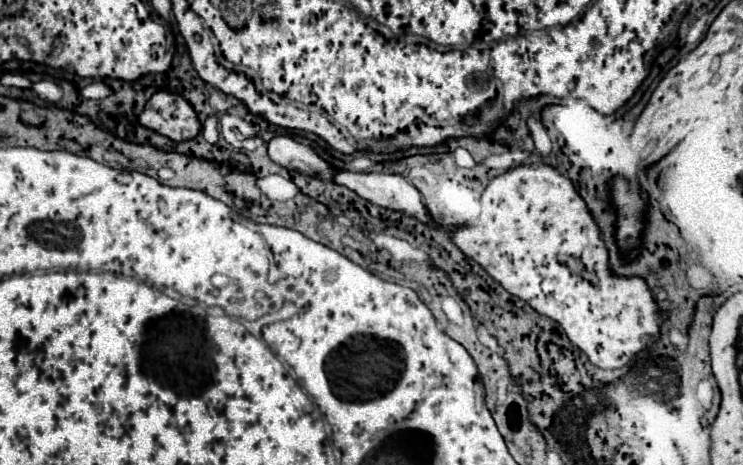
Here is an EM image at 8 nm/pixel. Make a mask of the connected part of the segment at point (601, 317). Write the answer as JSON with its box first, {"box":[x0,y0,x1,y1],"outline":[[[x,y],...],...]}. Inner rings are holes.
{"box":[452,165,662,369],"outline":[[[518,165],[492,179],[482,193],[480,221],[472,227],[456,229],[452,241],[466,257],[478,261],[508,293],[558,321],[568,339],[600,369],[620,369],[636,353],[660,339],[662,315],[648,283],[642,277],[616,277],[610,271],[608,249],[586,201],[578,195],[572,181],[550,165]]]}

